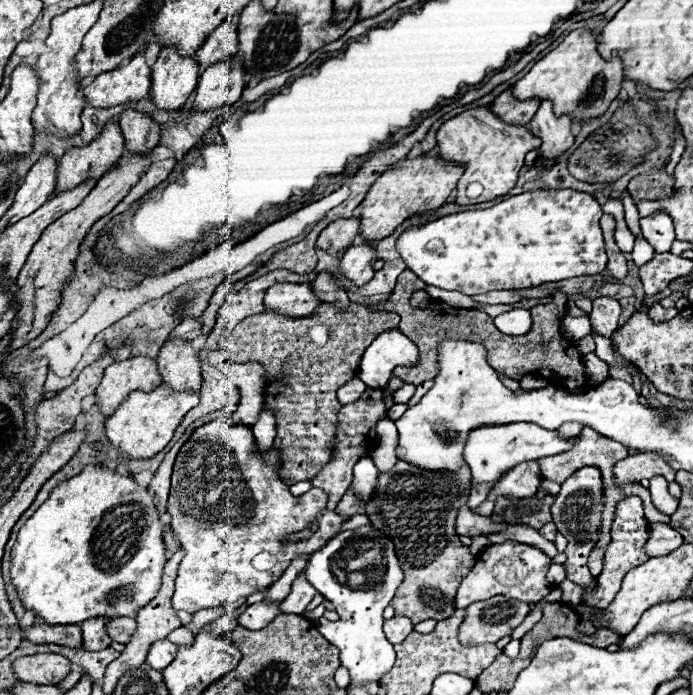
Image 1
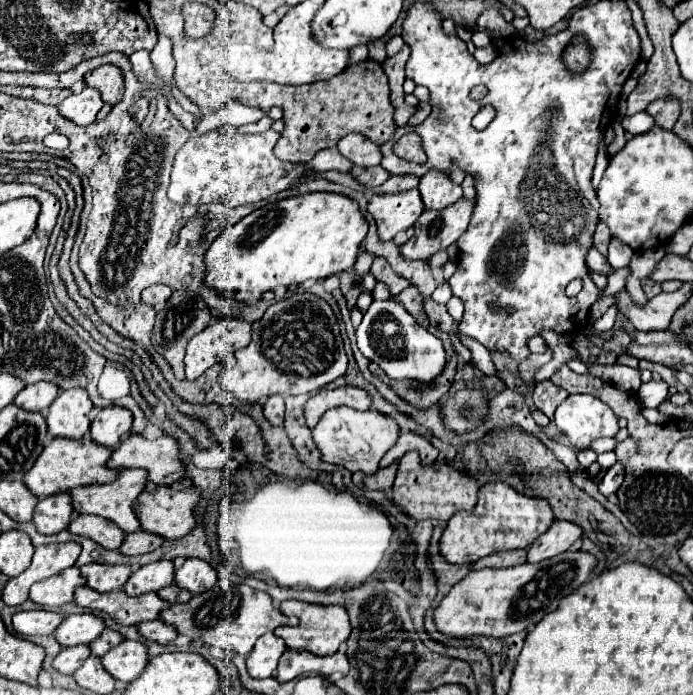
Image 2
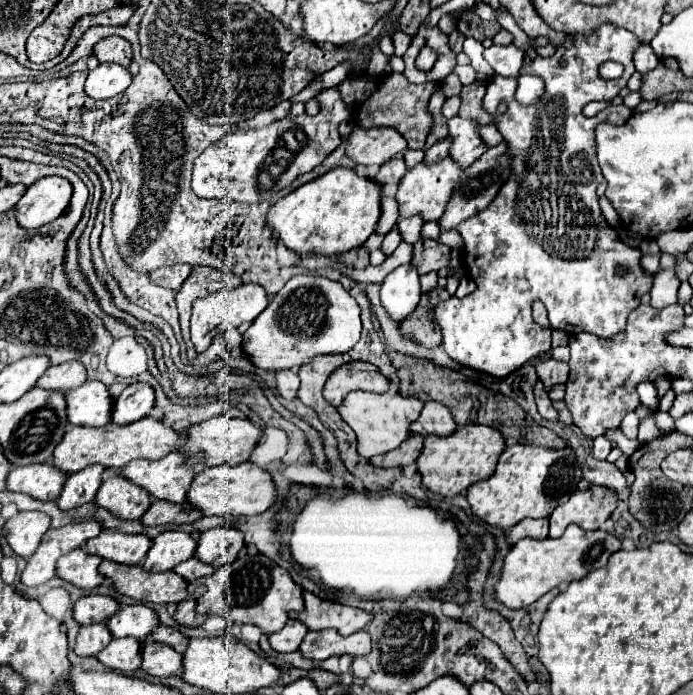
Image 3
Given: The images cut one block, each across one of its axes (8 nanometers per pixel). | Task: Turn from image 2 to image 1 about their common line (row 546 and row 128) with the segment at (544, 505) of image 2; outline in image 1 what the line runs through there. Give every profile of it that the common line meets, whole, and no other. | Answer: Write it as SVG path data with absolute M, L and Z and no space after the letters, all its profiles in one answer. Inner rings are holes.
M490 106L466 110L456 118L444 122L436 138L438 138L438 156L446 162L458 162L464 168L464 174L458 180L456 198L454 198L454 202L460 206L490 202L500 196L506 196L516 186L518 172L524 166L524 156L530 150L536 150L540 144L540 140L530 130L502 124L498 116L492 116ZM470 184L482 186L482 192L474 200L468 200Z

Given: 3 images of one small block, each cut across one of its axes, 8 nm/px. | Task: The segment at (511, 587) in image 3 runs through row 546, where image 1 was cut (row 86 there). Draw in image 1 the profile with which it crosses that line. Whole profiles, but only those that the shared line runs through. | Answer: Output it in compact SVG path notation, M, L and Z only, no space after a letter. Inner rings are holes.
M584 28L570 32L558 48L538 60L532 70L512 86L512 96L516 100L550 100L554 114L566 114L572 122L584 124L592 118L600 118L620 92L622 64L618 62L618 56L614 56L610 62L604 62L598 56L596 46L598 42L590 30Z

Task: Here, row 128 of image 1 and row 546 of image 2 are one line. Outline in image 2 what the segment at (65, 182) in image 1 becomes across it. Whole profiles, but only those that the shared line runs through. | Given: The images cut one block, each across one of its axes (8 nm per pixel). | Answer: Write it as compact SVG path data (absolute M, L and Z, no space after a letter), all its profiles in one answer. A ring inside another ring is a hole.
M78 514L70 522L68 530L72 534L94 540L96 544L100 544L106 550L118 550L126 536L118 526L114 526L114 522L106 522L106 518L94 518L90 514Z

